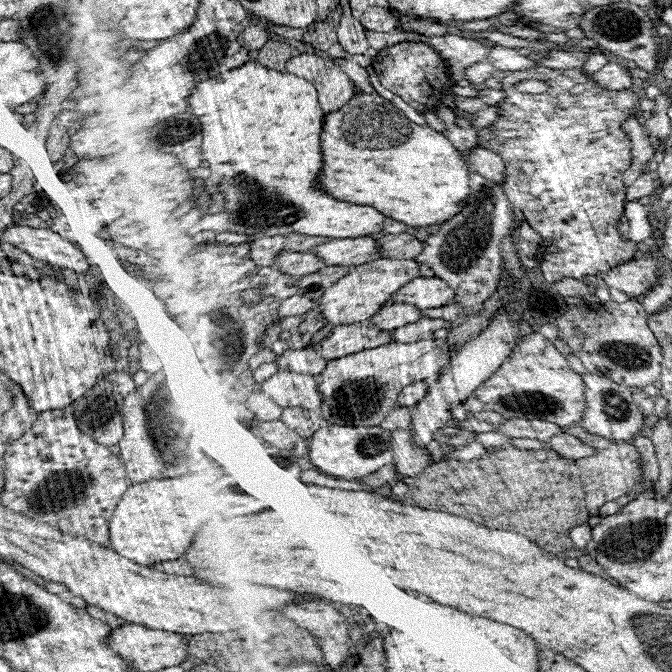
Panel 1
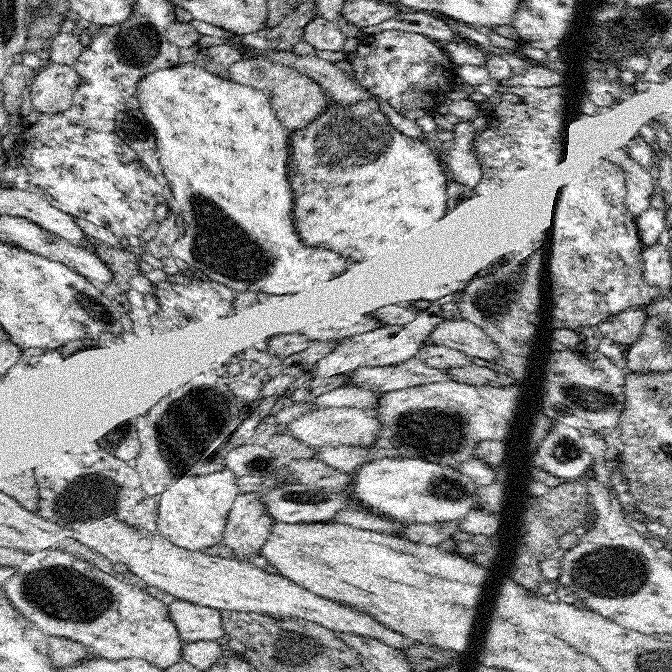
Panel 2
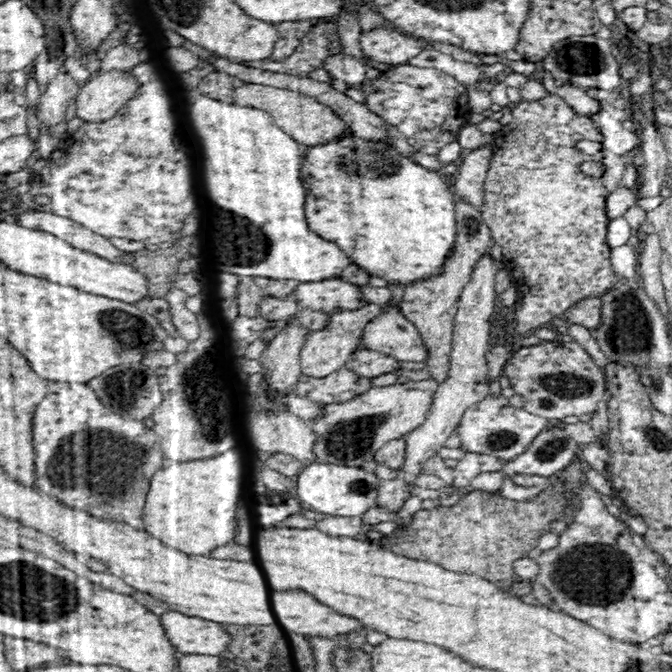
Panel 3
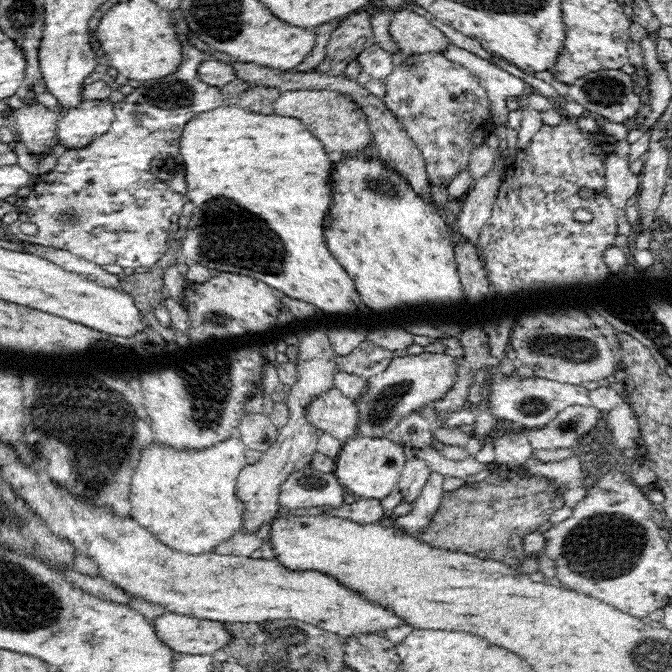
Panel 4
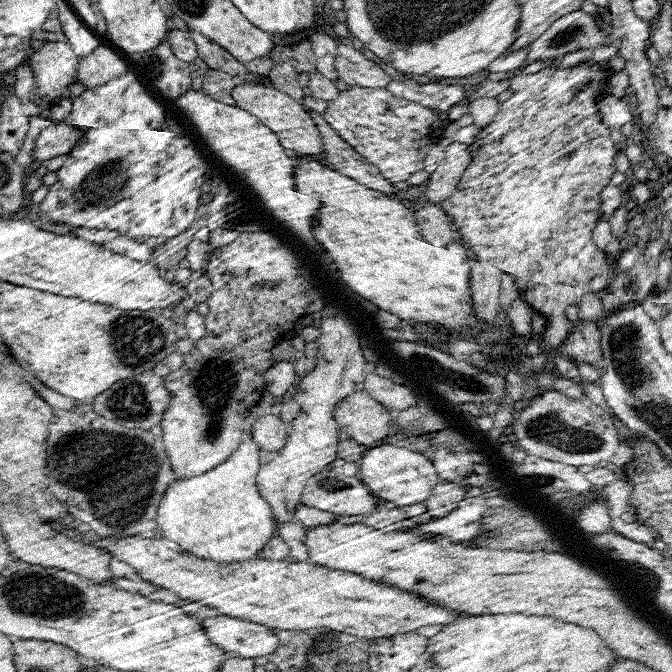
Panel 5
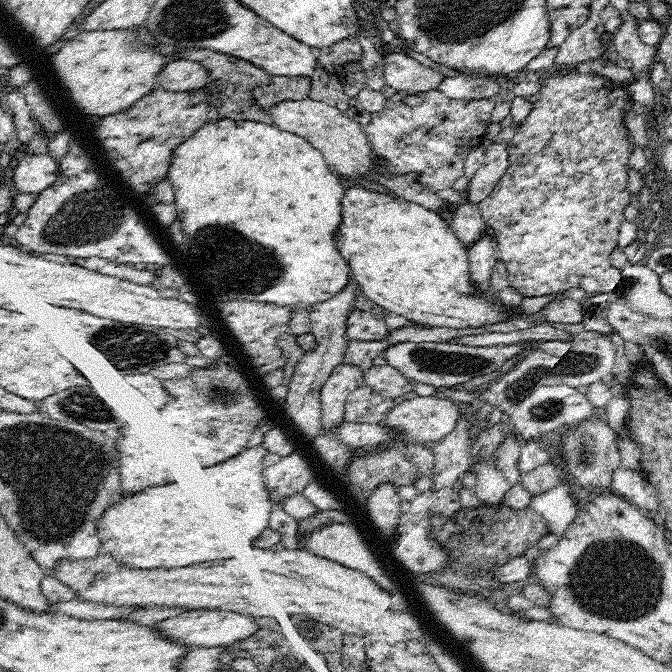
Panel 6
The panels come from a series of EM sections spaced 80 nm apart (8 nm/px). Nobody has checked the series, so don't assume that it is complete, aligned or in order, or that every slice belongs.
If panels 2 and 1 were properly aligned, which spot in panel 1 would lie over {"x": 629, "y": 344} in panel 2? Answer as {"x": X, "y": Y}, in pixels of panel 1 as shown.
{"x": 632, "y": 295}

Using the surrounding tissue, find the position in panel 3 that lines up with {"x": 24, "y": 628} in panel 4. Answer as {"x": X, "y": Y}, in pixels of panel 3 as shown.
{"x": 40, "y": 619}

